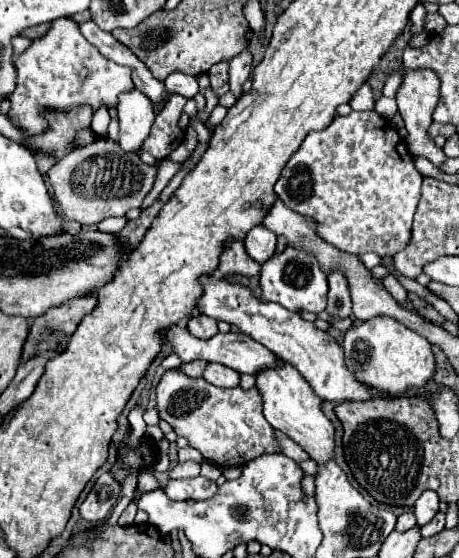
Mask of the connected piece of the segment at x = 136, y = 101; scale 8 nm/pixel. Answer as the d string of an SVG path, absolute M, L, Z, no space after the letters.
M130 89L118 95L118 119L120 119L120 139L118 145L124 151L136 151L146 135L150 135L150 127L154 123L152 101L138 89Z

